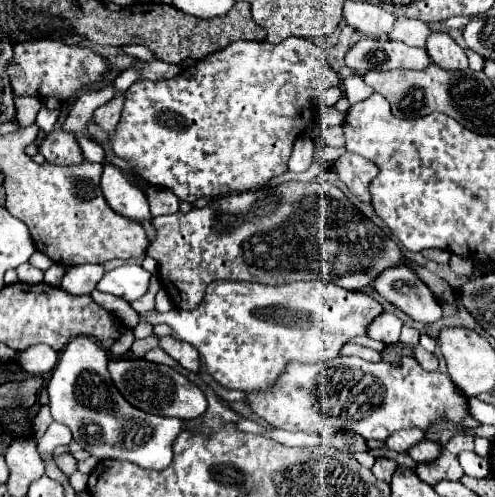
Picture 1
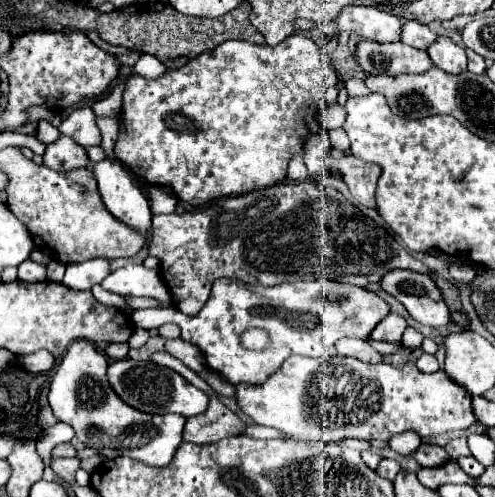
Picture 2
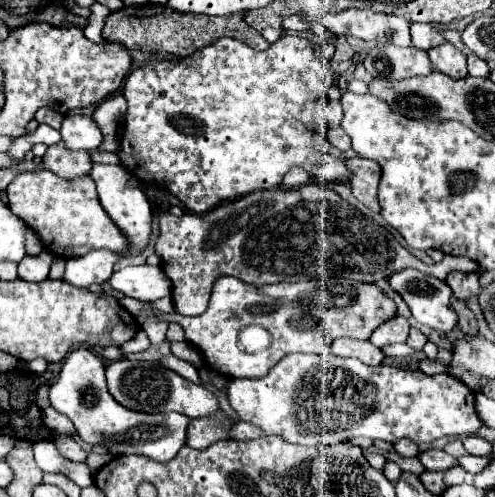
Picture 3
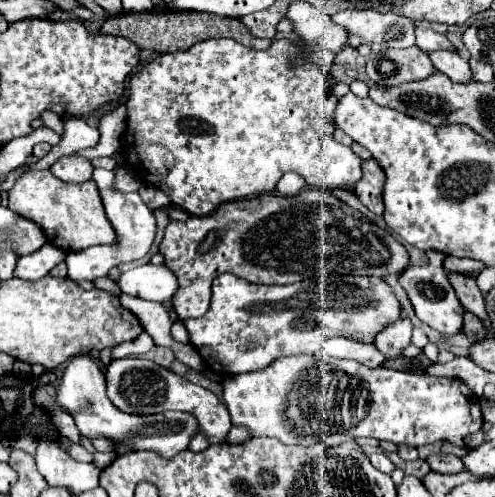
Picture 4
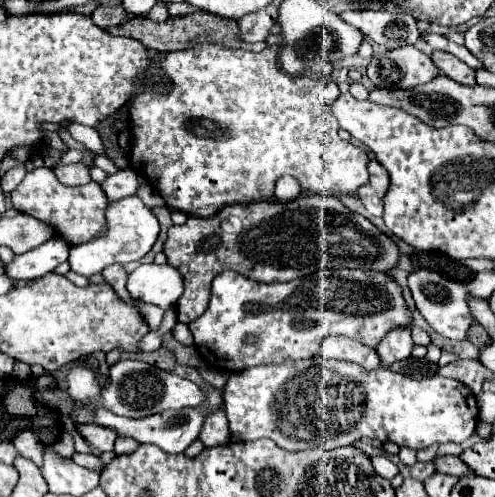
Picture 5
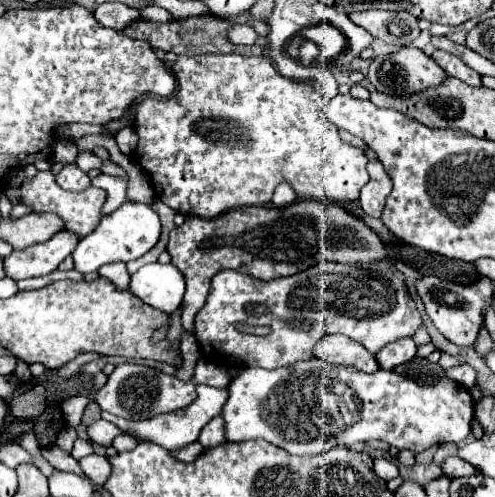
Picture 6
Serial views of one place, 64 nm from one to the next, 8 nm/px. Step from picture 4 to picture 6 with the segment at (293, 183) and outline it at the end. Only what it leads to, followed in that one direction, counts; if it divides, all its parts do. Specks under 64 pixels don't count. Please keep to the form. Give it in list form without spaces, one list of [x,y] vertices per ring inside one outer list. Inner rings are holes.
[[[280,184],[274,192],[274,198],[272,198],[272,204],[276,208],[284,208],[284,206],[290,206],[292,202],[296,202],[298,196],[296,192],[292,192],[292,188],[288,188],[288,184]]]

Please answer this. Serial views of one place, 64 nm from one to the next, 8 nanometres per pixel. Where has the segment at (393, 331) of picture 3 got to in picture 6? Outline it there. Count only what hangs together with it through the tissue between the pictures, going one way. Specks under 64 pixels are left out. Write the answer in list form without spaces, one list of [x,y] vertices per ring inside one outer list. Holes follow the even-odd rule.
[[[412,338],[398,340],[396,344],[388,344],[388,348],[382,348],[380,354],[376,354],[376,360],[382,370],[392,370],[400,364],[410,362],[416,356],[416,344]]]

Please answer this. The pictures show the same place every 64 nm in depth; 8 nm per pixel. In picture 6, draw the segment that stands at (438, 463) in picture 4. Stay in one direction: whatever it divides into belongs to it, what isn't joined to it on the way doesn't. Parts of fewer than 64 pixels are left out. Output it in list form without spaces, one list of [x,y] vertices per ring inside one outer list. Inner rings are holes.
[[[454,456],[454,458],[448,458],[448,460],[442,464],[442,472],[444,472],[446,476],[450,476],[450,478],[458,478],[458,476],[472,476],[472,474],[476,474],[478,470],[476,470],[476,466],[472,466],[472,464],[468,464],[468,462],[460,460],[458,456]]]

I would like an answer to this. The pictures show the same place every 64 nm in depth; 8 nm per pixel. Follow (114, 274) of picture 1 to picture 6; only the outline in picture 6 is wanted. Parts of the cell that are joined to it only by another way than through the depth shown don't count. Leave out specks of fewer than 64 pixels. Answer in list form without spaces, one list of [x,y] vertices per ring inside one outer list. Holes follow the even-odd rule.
[[[146,264],[132,274],[130,290],[148,306],[172,314],[184,296],[184,276],[172,264]]]

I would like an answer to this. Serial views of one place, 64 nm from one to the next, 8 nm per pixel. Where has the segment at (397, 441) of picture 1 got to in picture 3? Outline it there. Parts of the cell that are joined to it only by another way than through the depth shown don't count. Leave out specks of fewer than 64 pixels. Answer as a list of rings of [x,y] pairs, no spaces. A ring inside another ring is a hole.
[[[398,440],[394,444],[394,450],[404,458],[416,458],[418,456],[418,444],[412,444],[412,440]]]

